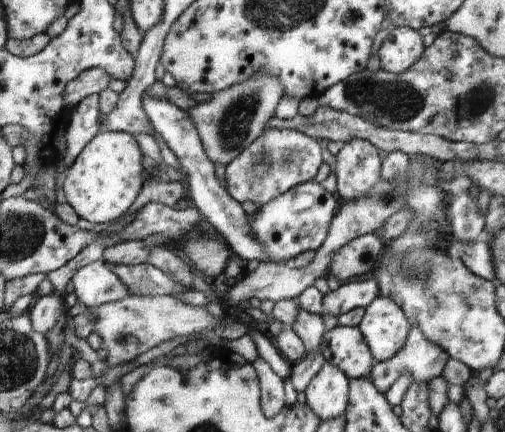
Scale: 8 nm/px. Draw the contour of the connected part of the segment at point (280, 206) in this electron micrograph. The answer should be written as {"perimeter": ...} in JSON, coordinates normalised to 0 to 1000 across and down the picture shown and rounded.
{"perimeter":[[[606,419],[572,444],[547,456],[495,505],[505,551],[541,606],[568,606],[614,576],[634,576],[644,563],[653,523],[665,505],[671,468],[634,424]]]}

